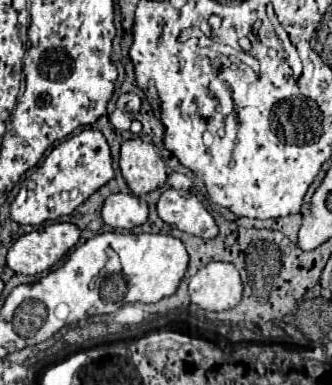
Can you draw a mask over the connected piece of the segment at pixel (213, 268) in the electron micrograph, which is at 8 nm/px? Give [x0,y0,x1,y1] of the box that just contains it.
[190,263,242,311]

